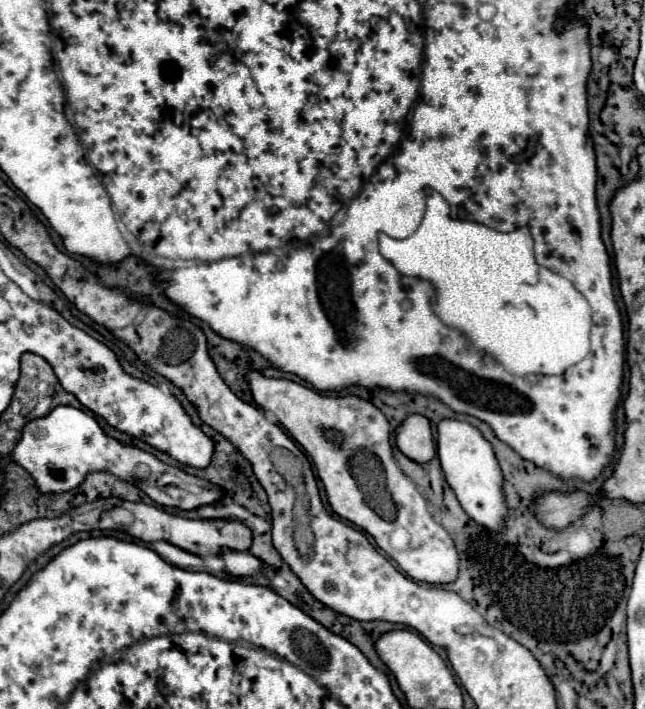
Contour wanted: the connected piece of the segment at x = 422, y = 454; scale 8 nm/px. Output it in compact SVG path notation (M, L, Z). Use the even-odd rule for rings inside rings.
M410 415L398 427L398 447L406 457L418 463L430 461L436 455L436 447L428 419L422 415Z

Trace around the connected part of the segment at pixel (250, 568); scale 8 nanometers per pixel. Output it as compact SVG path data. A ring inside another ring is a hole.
M224 549L222 553L222 559L226 563L226 571L230 575L236 575L236 577L244 577L244 575L250 575L258 569L262 569L262 561L256 559L252 553L244 551L244 553L238 553L238 551L230 551L230 549Z

